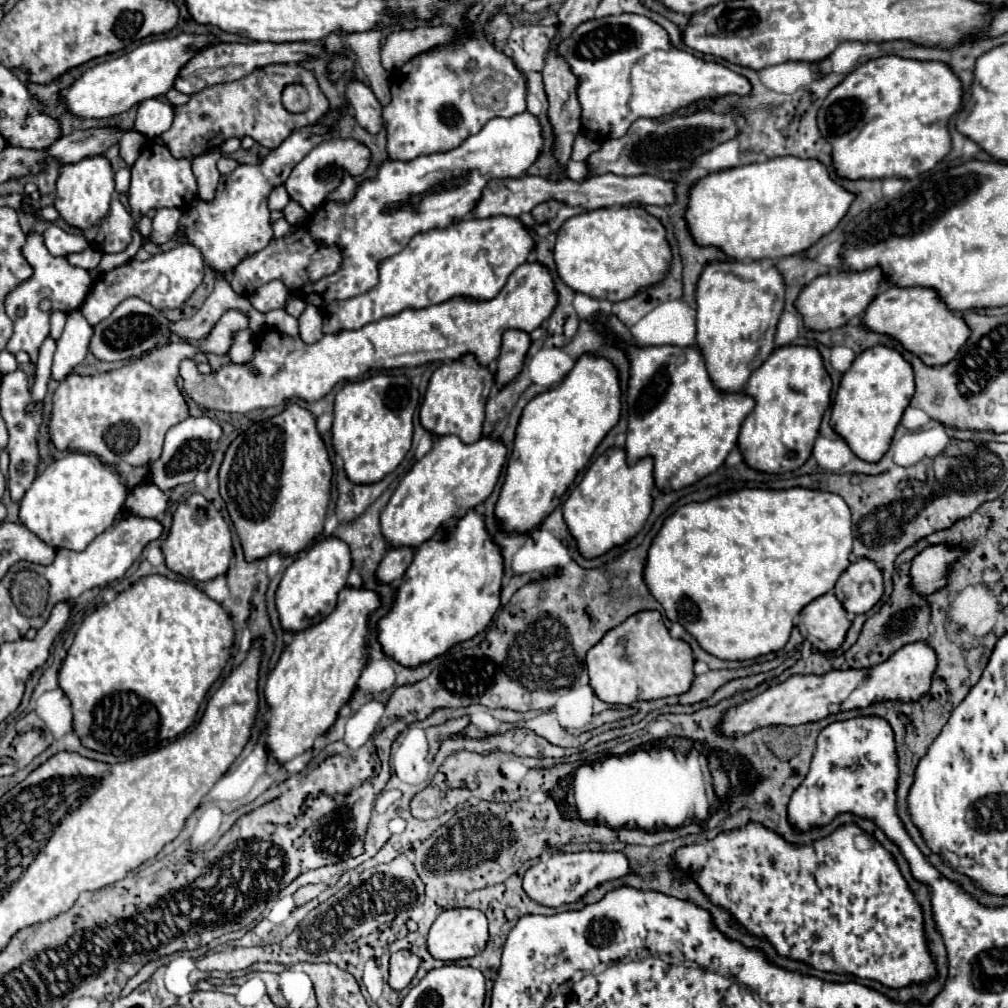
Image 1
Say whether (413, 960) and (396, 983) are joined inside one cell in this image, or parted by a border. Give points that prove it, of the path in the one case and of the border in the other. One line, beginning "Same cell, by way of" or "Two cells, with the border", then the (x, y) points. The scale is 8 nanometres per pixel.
Same cell, by way of (402, 978)

